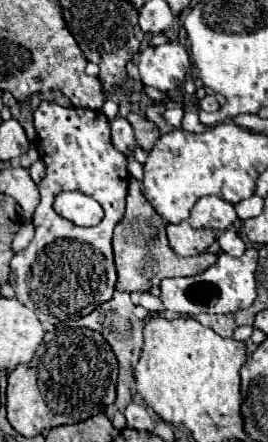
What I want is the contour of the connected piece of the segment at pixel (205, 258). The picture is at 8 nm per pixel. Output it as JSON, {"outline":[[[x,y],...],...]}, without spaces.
{"outline":[[[129,179],[127,193],[127,209],[125,217],[117,223],[113,233],[113,255],[117,267],[116,290],[131,292],[148,292],[152,287],[160,286],[163,277],[187,277],[203,273],[217,261],[217,255],[210,252],[192,257],[179,257],[167,243],[165,223],[151,207],[151,203],[141,193],[141,185],[137,179]]]}

